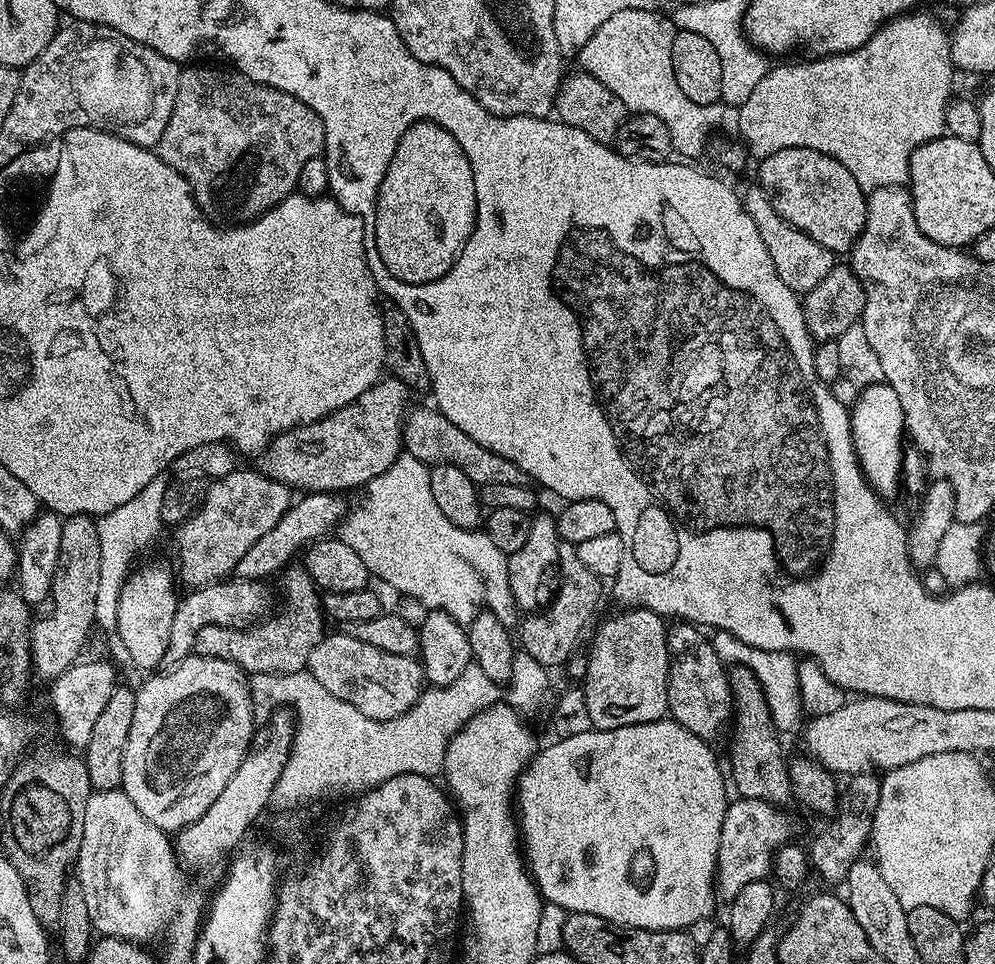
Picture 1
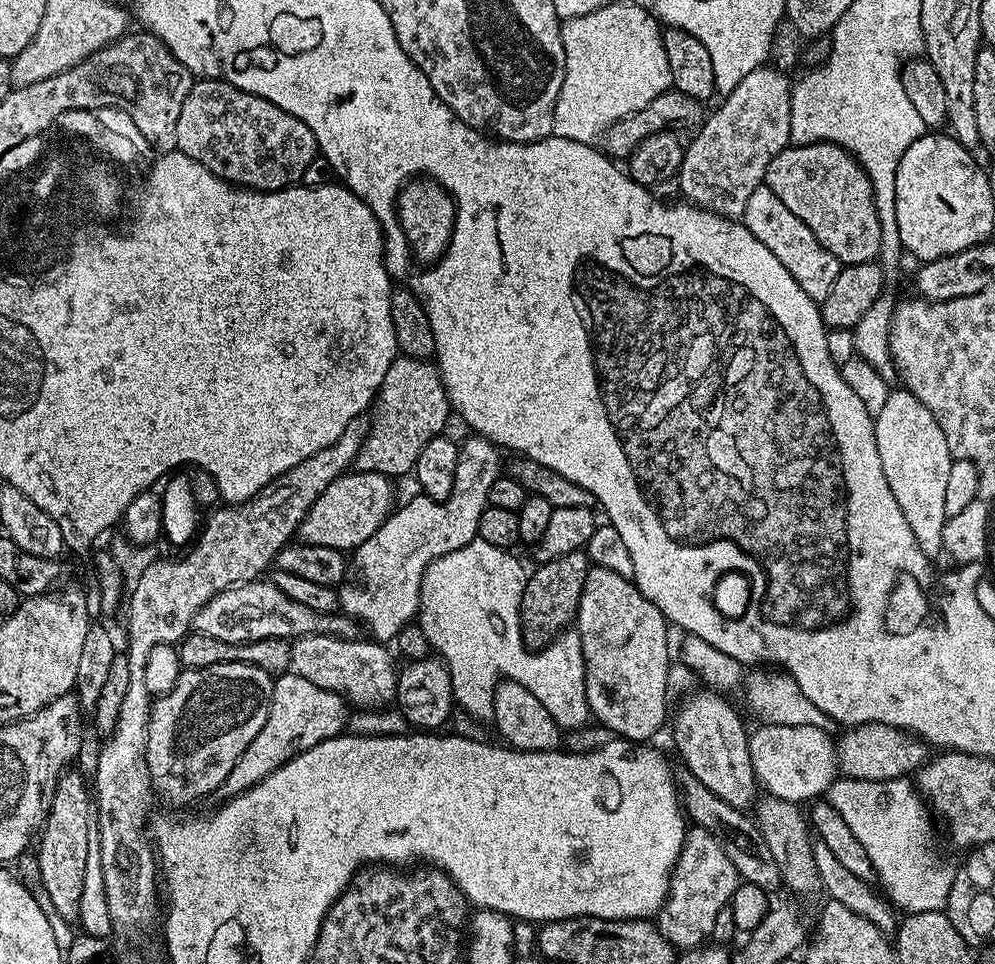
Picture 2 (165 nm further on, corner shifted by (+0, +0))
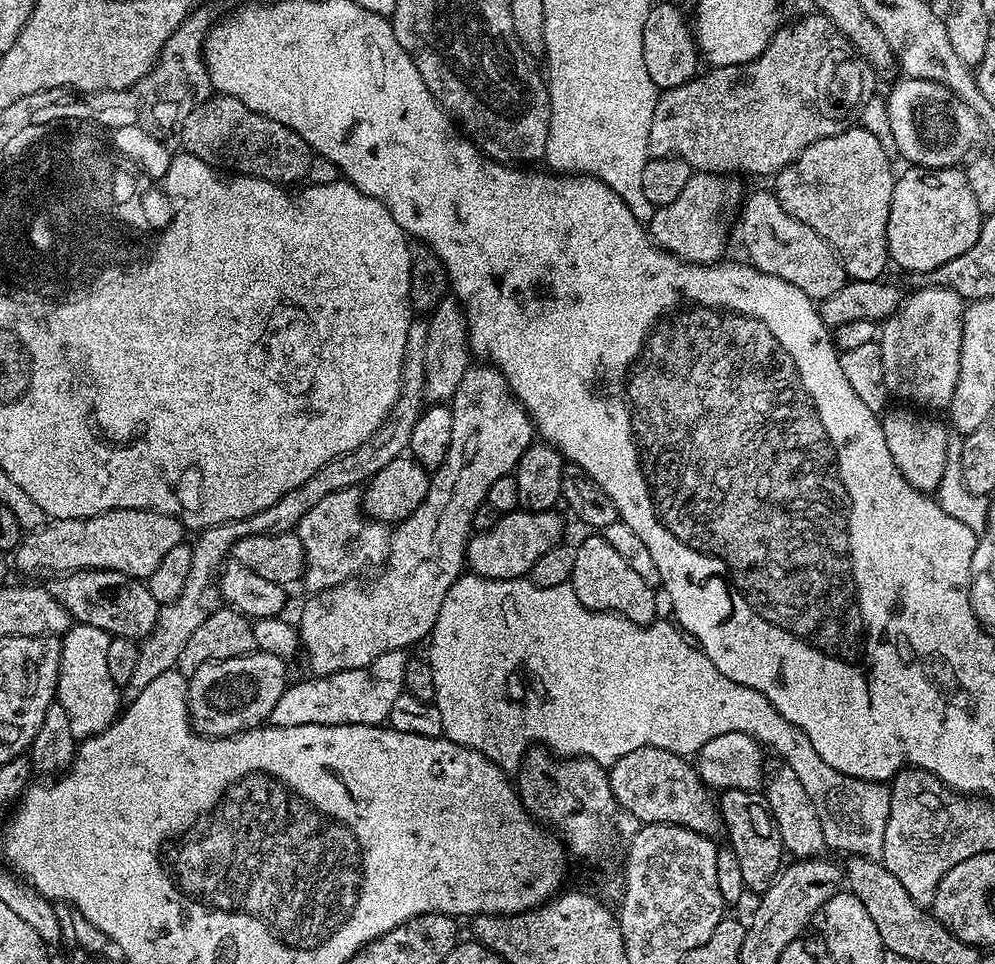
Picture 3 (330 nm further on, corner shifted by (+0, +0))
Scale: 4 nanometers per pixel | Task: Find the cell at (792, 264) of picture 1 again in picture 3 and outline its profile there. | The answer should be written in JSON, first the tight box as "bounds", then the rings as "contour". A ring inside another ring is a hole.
{"bounds":[738,191,850,302],"contour":[[[775,191],[751,192],[743,197],[738,221],[740,240],[748,251],[747,259],[752,267],[774,274],[774,278],[782,278],[782,282],[790,282],[790,286],[798,286],[798,290],[802,290],[802,294],[809,296],[813,302],[830,298],[830,294],[842,290],[850,277],[834,249],[821,236],[814,234],[806,222],[790,218],[790,214],[782,210]]]}

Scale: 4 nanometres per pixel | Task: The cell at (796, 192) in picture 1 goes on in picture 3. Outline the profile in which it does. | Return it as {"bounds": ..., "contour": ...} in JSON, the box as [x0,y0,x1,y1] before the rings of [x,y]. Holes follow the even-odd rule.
{"bounds":[774,126,897,280],"contour":[[[850,126],[842,134],[822,138],[814,142],[794,162],[790,162],[774,177],[774,191],[782,210],[790,214],[790,218],[798,218],[798,222],[806,222],[814,234],[826,241],[836,252],[849,277],[854,280],[878,280],[890,268],[888,255],[888,239],[886,226],[890,218],[890,202],[894,194],[897,173],[892,172],[892,164],[888,161],[889,149],[877,136],[863,126]]]}

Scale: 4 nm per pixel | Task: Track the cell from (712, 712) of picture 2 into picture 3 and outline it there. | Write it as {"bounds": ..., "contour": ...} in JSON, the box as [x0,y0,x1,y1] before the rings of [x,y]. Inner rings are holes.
{"bounds":[718,789,786,894],"contour":[[[723,789],[718,796],[718,807],[720,817],[724,819],[724,832],[729,840],[727,843],[732,852],[738,854],[745,889],[753,894],[764,892],[779,874],[785,863],[786,853],[782,838],[778,834],[778,826],[774,822],[774,814],[770,814],[770,806],[766,802],[763,791]]]}

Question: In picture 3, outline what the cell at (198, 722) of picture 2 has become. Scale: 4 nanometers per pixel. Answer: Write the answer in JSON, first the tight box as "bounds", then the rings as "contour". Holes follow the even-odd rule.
{"bounds":[188,652,289,736],"contour":[[[247,652],[238,658],[210,660],[198,666],[188,682],[188,714],[201,733],[210,736],[233,736],[235,732],[245,732],[259,728],[265,723],[282,698],[289,683],[285,657],[269,652]]]}

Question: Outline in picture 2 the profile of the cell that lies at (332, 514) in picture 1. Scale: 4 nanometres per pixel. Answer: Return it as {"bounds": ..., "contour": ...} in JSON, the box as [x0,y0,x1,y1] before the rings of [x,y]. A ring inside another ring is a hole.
{"bounds":[299,472,397,553],"contour":[[[345,472],[322,494],[318,494],[318,502],[314,502],[314,506],[300,523],[299,539],[305,544],[330,546],[339,552],[351,553],[358,546],[362,546],[362,542],[366,542],[366,538],[370,538],[370,534],[374,534],[378,526],[382,526],[386,518],[392,515],[397,503],[392,484],[389,477],[377,472]]]}

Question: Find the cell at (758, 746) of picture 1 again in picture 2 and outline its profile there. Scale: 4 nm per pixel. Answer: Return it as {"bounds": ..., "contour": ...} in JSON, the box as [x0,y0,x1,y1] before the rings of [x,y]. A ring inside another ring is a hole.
{"bounds":[754,794,821,896],"contour":[[[764,794],[757,799],[754,805],[754,819],[760,835],[763,836],[766,846],[770,850],[770,858],[774,862],[774,866],[778,866],[781,885],[785,889],[788,887],[796,896],[821,895],[818,866],[814,866],[814,850],[812,849],[814,838],[810,833],[810,820],[805,809],[799,804],[791,804],[785,800],[779,800],[777,796]]]}

